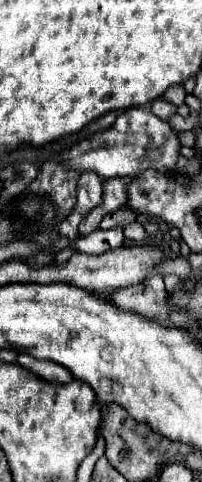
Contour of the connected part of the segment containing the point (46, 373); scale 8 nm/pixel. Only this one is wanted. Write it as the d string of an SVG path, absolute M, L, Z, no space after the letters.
M19 353L17 355L17 363L21 367L25 367L27 371L31 371L33 375L49 381L49 383L65 385L65 383L69 383L73 379L71 373L67 373L67 369L63 369L63 365L55 365L53 361L39 361L39 359L27 357L25 353Z

